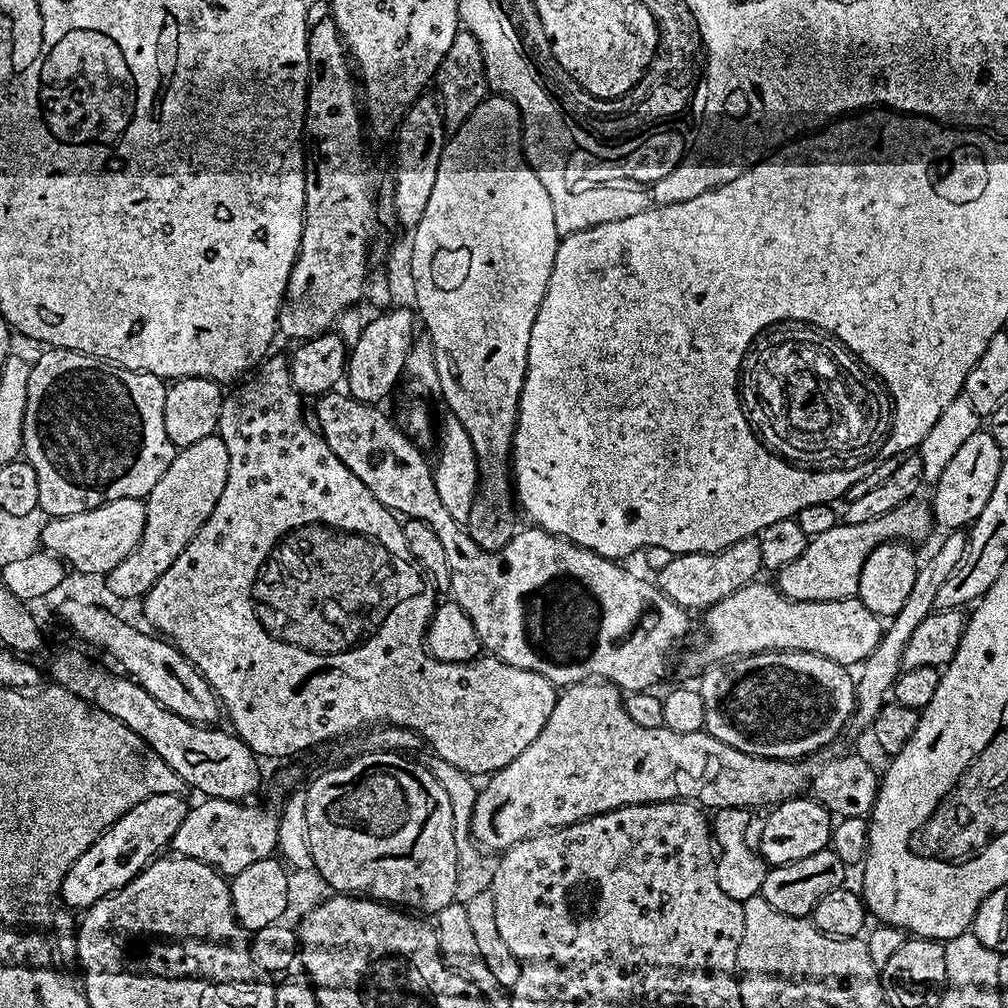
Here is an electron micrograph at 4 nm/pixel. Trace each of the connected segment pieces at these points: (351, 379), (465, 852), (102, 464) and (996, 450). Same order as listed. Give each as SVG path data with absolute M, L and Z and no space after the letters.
M389 307L387 310L380 310L375 313L376 317L365 326L360 332L360 337L356 340L356 345L351 345L348 354L348 366L346 369L346 387L347 395L354 397L358 402L363 404L379 405L380 400L384 400L392 392L392 387L403 377L406 372L408 363L408 354L412 351L412 342L414 339L414 327L412 328L412 316L414 320L414 312L411 307L396 308Z
M427 746L420 748L417 753L415 752L414 758L420 765L429 769L434 774L434 778L440 781L440 785L446 790L446 794L449 795L451 814L454 816L455 853L458 854L455 901L465 904L471 898L474 898L475 895L491 889L499 857L483 849L472 836L474 802L477 801L477 794L479 792L477 783L471 778L469 773L454 766L451 760L442 758L437 752Z
M45 347L41 357L30 365L30 382L26 382L26 414L22 426L22 438L24 446L22 449L23 459L30 466L34 466L34 474L38 474L38 502L45 517L69 516L80 514L82 510L94 510L102 506L108 500L118 498L134 498L144 500L154 490L158 478L166 474L170 462L174 462L178 451L175 444L170 442L166 434L166 394L168 389L165 381L149 372L135 372L129 368L121 368L106 360L100 360L96 356L88 356L85 352L75 352L69 348Z
M981 430L970 434L961 448L954 453L954 458L942 470L942 478L934 482L936 493L930 499L930 507L935 523L944 530L964 530L976 521L978 514L986 506L990 493L994 490L994 482L998 482L998 470L1006 459L1005 449L998 446L991 431Z

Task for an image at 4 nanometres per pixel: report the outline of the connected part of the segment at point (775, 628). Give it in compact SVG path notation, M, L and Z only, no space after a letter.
M761 582L750 583L750 592L738 598L728 606L726 612L707 609L706 620L716 620L720 624L720 658L752 656L756 652L778 652L781 650L803 650L830 658L845 666L863 665L874 650L882 635L881 617L875 616L859 598L851 600L790 600L779 587Z

